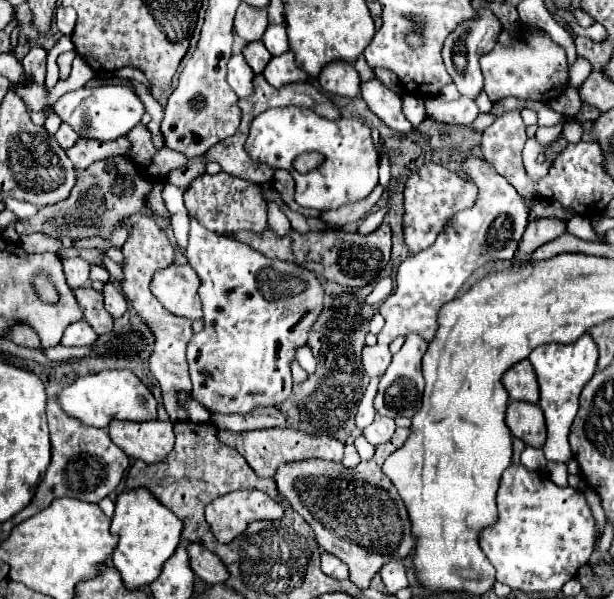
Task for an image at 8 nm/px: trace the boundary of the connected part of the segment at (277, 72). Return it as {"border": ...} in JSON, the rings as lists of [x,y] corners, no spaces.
{"border":[[[291,52],[271,58],[267,68],[263,70],[263,76],[275,88],[287,86],[287,84],[293,84],[299,80],[309,80],[309,74],[305,74],[303,70],[299,70],[299,66],[295,66],[295,54],[291,54]]]}

